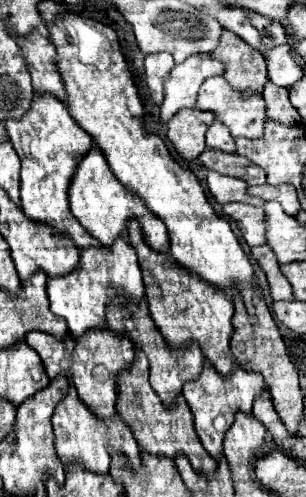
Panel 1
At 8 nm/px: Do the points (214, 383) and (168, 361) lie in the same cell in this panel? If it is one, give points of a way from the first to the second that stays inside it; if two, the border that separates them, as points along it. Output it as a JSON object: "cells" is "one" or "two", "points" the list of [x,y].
{"cells":"two","points":[[182,393],[184,384],[191,383],[191,381],[196,381],[197,379],[199,379],[200,374],[203,372],[204,358]]}

